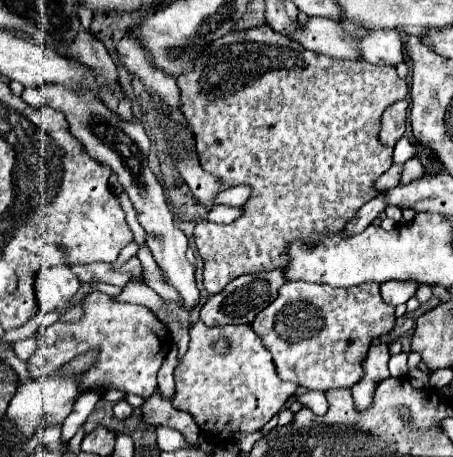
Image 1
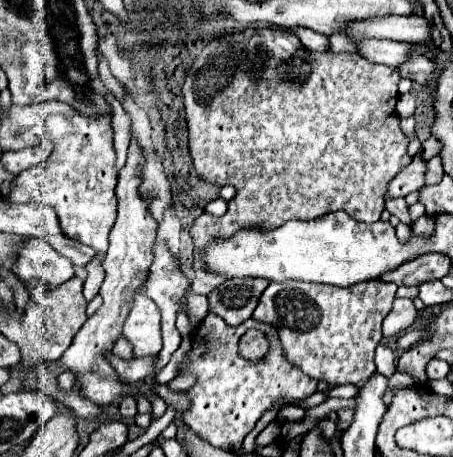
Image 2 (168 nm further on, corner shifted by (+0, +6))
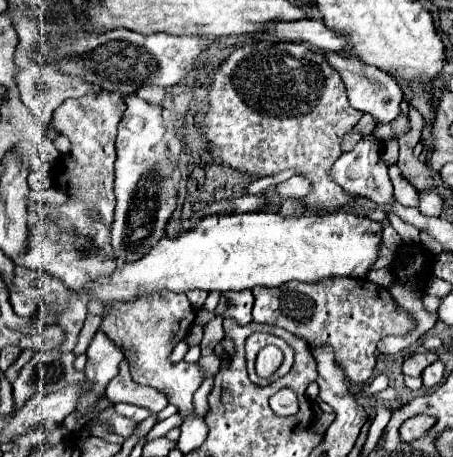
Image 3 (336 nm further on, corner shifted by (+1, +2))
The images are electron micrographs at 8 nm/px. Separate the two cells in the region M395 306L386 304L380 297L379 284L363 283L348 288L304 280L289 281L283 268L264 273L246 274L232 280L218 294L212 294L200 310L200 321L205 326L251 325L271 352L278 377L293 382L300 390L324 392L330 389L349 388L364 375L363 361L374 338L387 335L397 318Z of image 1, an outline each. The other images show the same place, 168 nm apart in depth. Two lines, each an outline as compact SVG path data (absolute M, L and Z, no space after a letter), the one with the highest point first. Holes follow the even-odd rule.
M283 268L264 273L246 274L232 280L218 294L212 294L200 310L200 321L205 326L251 325L256 315L267 308L276 298L281 286L289 282Z
M292 280L281 286L278 297L256 315L251 328L262 340L262 345L271 352L278 377L293 382L300 390L324 392L330 389L349 388L364 375L363 361L374 338L387 335L397 318L395 306L386 304L380 297L379 284L363 283L348 288L329 284Z

